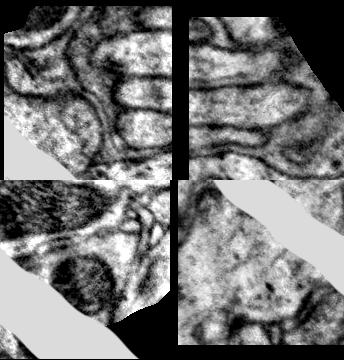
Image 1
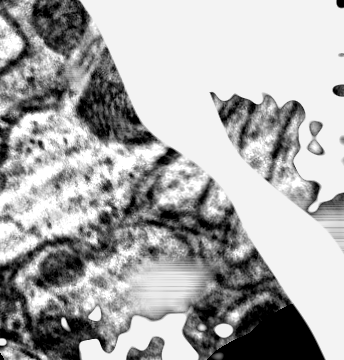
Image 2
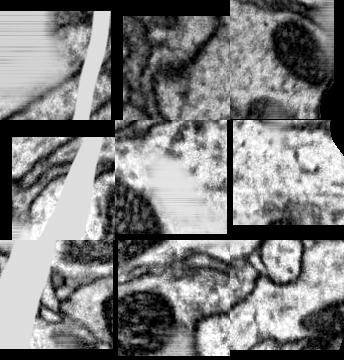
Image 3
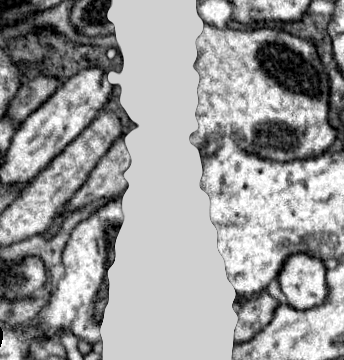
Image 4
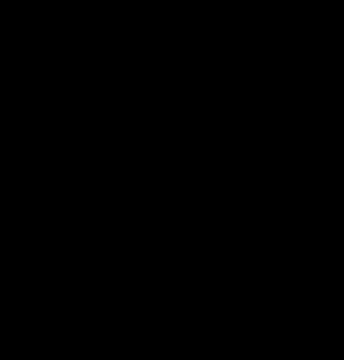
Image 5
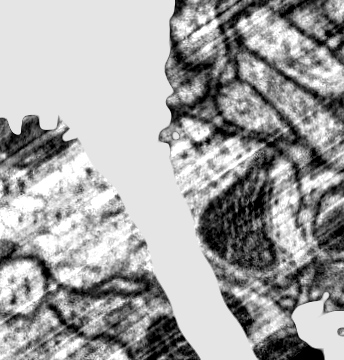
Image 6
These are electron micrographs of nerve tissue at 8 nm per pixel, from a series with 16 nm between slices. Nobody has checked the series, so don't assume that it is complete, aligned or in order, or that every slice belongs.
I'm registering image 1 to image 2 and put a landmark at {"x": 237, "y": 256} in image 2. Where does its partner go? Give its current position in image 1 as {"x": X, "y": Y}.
{"x": 96, "y": 53}

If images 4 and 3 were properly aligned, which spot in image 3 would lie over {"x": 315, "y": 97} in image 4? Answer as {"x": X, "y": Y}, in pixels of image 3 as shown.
{"x": 316, "y": 85}

